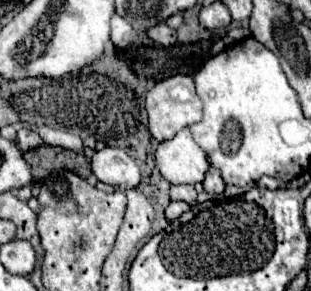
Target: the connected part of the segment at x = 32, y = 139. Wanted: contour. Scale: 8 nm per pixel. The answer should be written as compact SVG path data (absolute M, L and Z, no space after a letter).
M22 128L18 132L18 138L16 138L16 144L22 152L28 152L28 150L34 150L38 146L42 146L42 138L34 132L34 130L28 130L28 128Z

